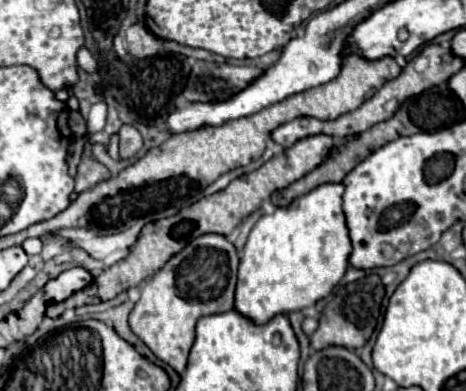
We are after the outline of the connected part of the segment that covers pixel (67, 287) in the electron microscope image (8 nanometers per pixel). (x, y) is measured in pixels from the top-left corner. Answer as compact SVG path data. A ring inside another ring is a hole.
M70 268L44 286L44 296L48 302L62 302L74 292L86 288L90 282L92 276L84 268Z

